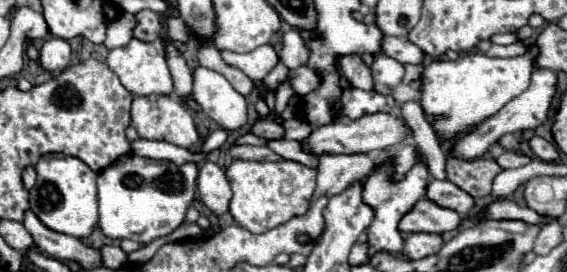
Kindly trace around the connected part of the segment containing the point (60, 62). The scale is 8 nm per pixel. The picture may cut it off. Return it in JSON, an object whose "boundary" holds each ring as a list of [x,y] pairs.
{"boundary":[[[49,37],[41,47],[41,67],[47,71],[63,71],[71,61],[71,47],[65,39]]]}

